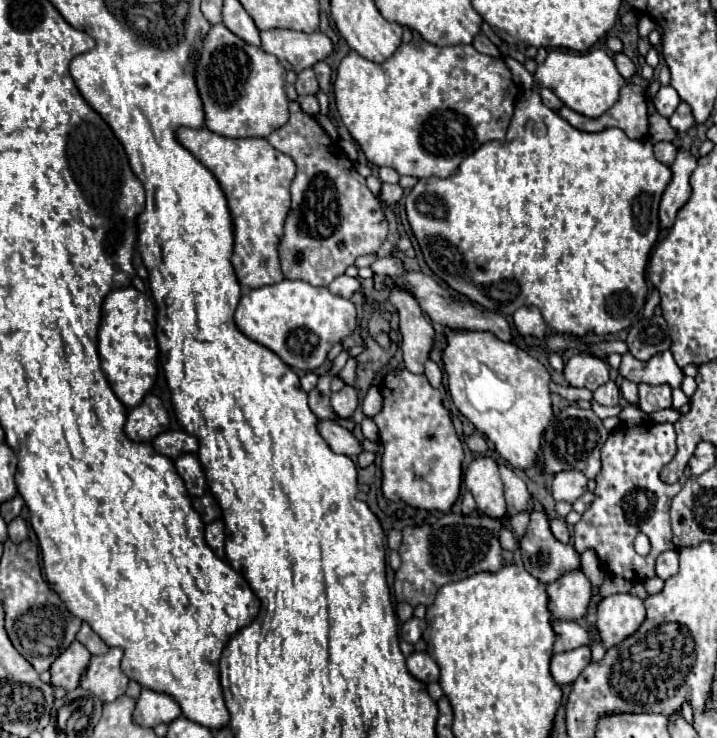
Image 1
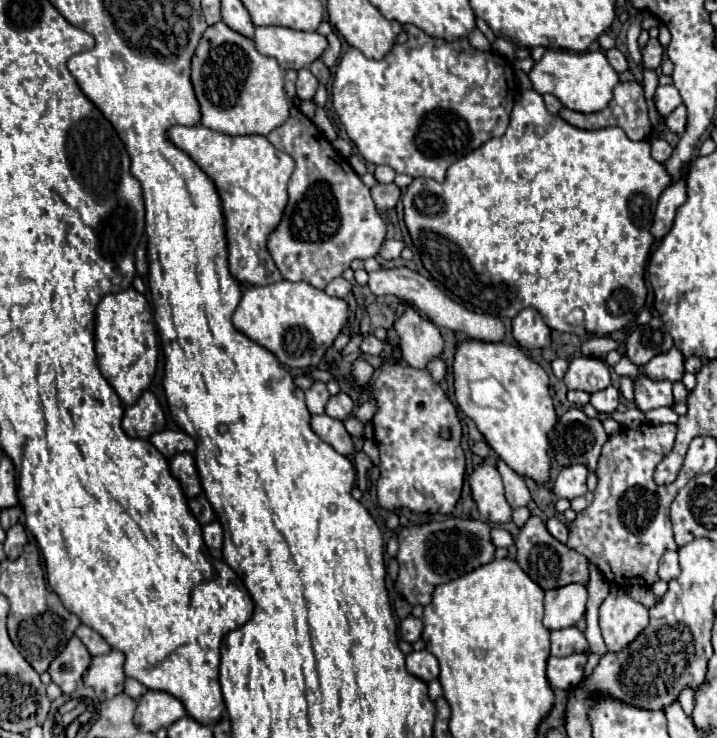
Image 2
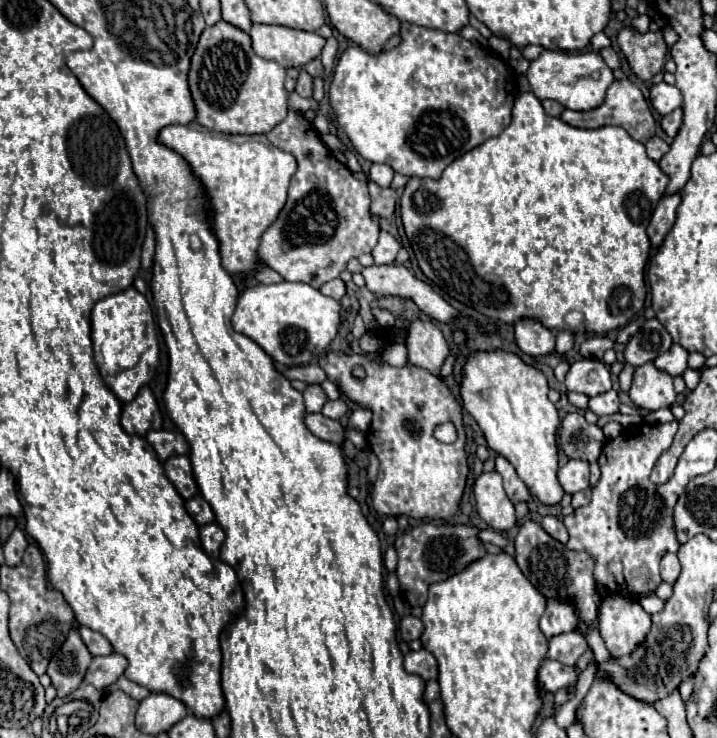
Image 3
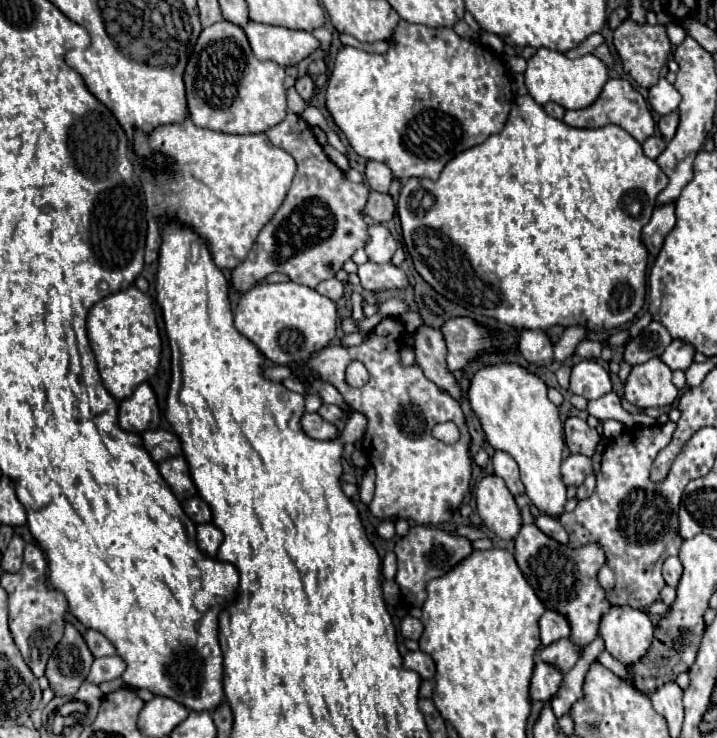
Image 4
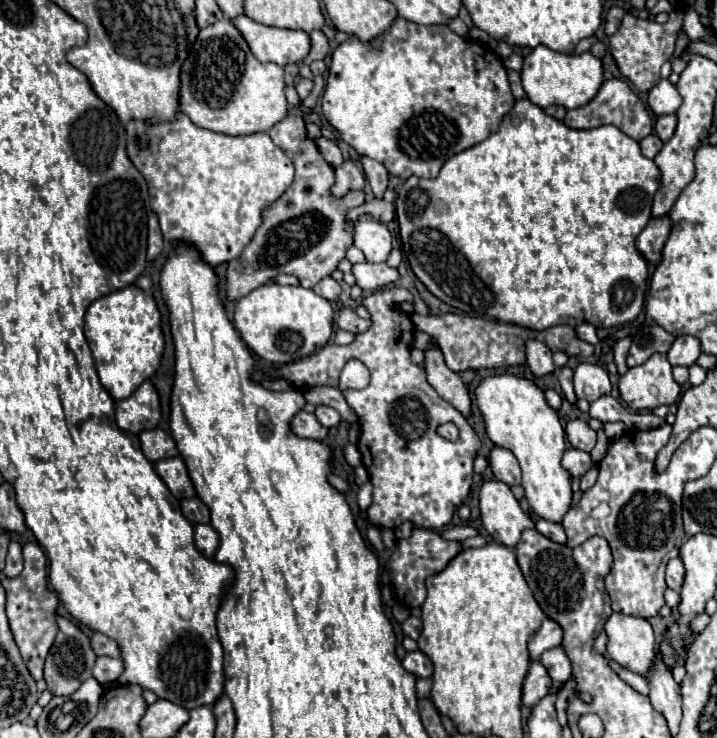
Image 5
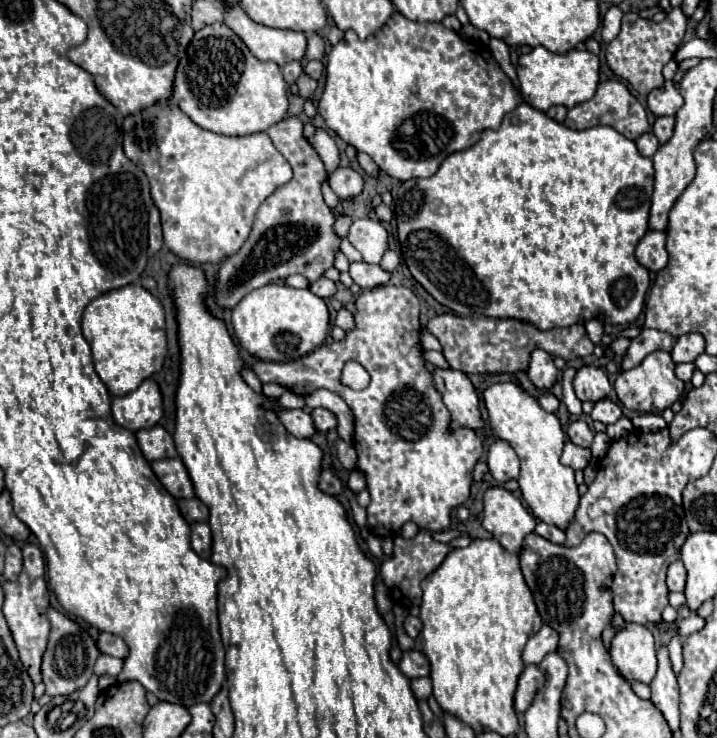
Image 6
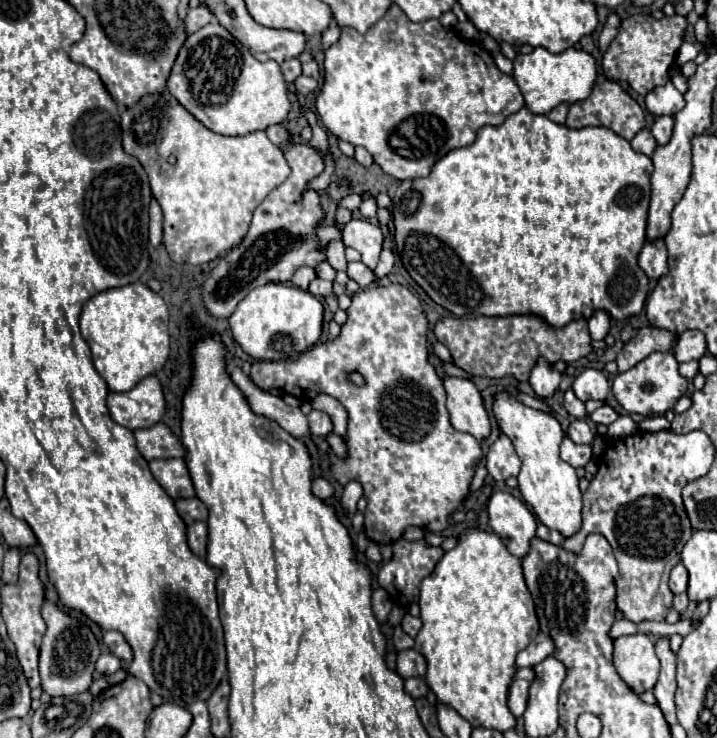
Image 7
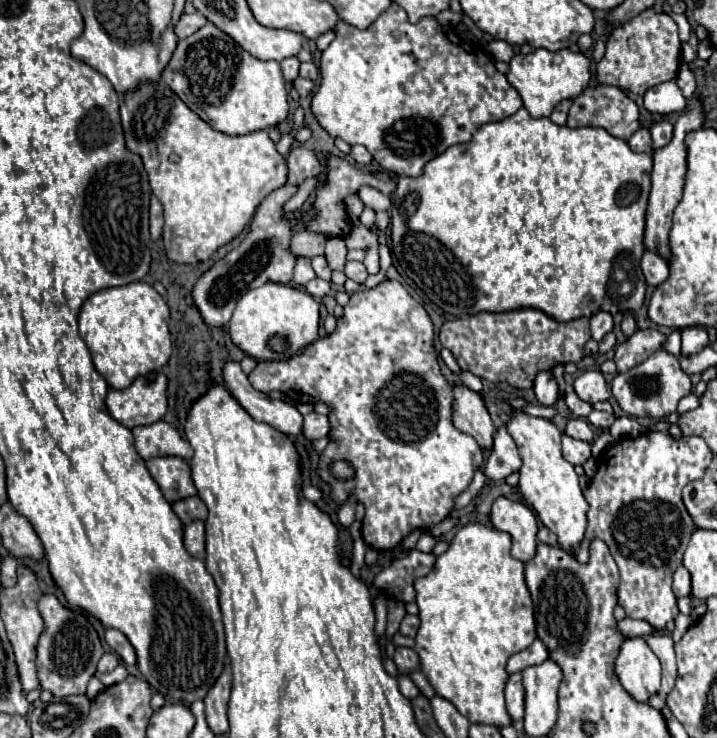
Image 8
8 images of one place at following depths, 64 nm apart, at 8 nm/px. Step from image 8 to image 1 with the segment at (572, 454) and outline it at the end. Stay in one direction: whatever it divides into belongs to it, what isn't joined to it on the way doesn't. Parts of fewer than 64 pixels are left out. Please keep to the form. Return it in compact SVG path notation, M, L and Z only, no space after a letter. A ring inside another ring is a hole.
M580 470L558 472L552 482L554 500L566 500L572 504L586 492L586 482L588 482L588 478Z

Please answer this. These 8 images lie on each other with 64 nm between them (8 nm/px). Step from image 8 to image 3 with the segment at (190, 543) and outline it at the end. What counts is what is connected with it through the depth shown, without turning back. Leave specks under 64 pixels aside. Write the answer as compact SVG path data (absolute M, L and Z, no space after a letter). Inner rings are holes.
M204 524L200 526L200 542L202 548L208 556L212 556L212 560L220 558L220 546L224 542L224 530L218 524Z

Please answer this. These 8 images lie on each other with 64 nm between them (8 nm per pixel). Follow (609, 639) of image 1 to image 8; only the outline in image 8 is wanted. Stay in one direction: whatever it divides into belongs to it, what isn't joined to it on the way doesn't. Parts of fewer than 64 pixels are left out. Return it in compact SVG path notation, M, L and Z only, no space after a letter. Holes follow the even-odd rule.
M626 638L620 654L616 658L616 676L622 684L622 688L636 700L636 702L648 702L650 696L660 692L660 660L654 656L654 652L648 648L648 644L642 638Z

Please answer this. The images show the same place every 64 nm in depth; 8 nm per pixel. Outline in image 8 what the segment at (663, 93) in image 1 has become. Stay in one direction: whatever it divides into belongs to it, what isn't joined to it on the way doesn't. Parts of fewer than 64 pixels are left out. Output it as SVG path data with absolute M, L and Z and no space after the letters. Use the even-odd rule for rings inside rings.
M674 80L662 82L644 94L644 108L650 114L678 114L686 108L686 98Z

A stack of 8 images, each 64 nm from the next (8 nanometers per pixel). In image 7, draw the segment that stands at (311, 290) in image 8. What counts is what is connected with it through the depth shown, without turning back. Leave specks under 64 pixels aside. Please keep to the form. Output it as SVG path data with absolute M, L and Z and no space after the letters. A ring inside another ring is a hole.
M316 278L316 280L312 280L312 282L310 282L310 288L308 288L308 290L310 290L314 296L324 298L324 296L332 294L332 282L326 282L326 280Z

